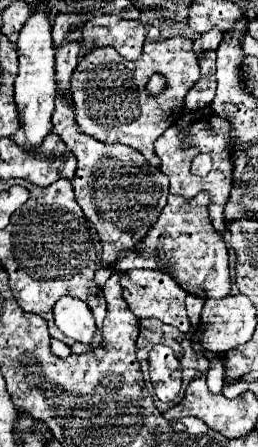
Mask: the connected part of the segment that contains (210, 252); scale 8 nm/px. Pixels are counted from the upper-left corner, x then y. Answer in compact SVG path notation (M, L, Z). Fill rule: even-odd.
M198 193L192 199L168 195L168 203L164 211L160 213L156 225L148 231L148 235L140 243L140 255L126 255L114 263L114 269L130 271L130 269L160 269L156 259L168 259L172 277L178 281L178 285L200 299L222 299L230 295L230 271L228 271L228 249L224 245L224 239L220 233L214 231L210 217L208 217L208 205L210 205L208 193Z

